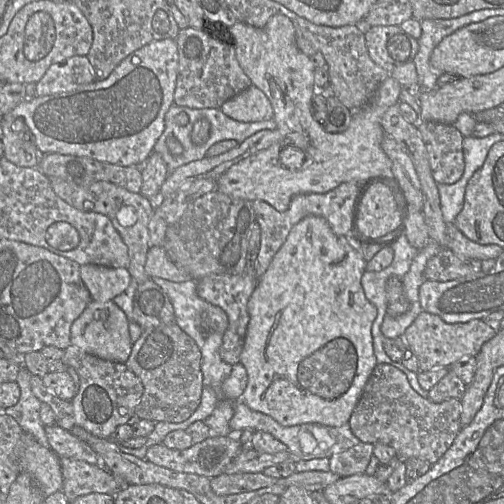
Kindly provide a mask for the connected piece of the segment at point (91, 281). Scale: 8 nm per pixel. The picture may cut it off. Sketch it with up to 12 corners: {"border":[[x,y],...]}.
{"border":[[83,264],[92,300],[71,325],[71,344],[125,363],[129,321],[112,299],[128,269]]}

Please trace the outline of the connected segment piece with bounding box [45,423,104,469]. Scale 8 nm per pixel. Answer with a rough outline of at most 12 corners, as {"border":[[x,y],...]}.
{"border":[[57,425],[45,426],[50,449],[59,457],[104,469],[88,444]]}

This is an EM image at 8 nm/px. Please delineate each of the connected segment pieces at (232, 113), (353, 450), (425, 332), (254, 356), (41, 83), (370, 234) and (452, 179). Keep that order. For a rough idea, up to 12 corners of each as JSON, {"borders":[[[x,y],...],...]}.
{"borders":[[[254,85],[220,109],[240,122],[274,117],[271,102]],[[361,442],[329,457],[339,477],[365,473],[373,444]],[[422,311],[404,332],[419,371],[477,356],[498,329]],[[307,216],[258,278],[241,401],[349,422],[377,364],[361,247]],[[85,56],[52,64],[36,96],[69,92],[97,80]],[[375,184],[366,192],[358,227],[377,239],[400,227],[390,190]],[[419,122],[433,179],[463,175],[464,136],[453,124]]]}

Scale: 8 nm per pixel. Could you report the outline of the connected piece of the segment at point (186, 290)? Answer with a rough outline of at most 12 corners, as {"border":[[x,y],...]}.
{"border":[[151,279],[200,349],[203,386],[221,399],[232,365],[219,354],[227,314],[197,281]]}

